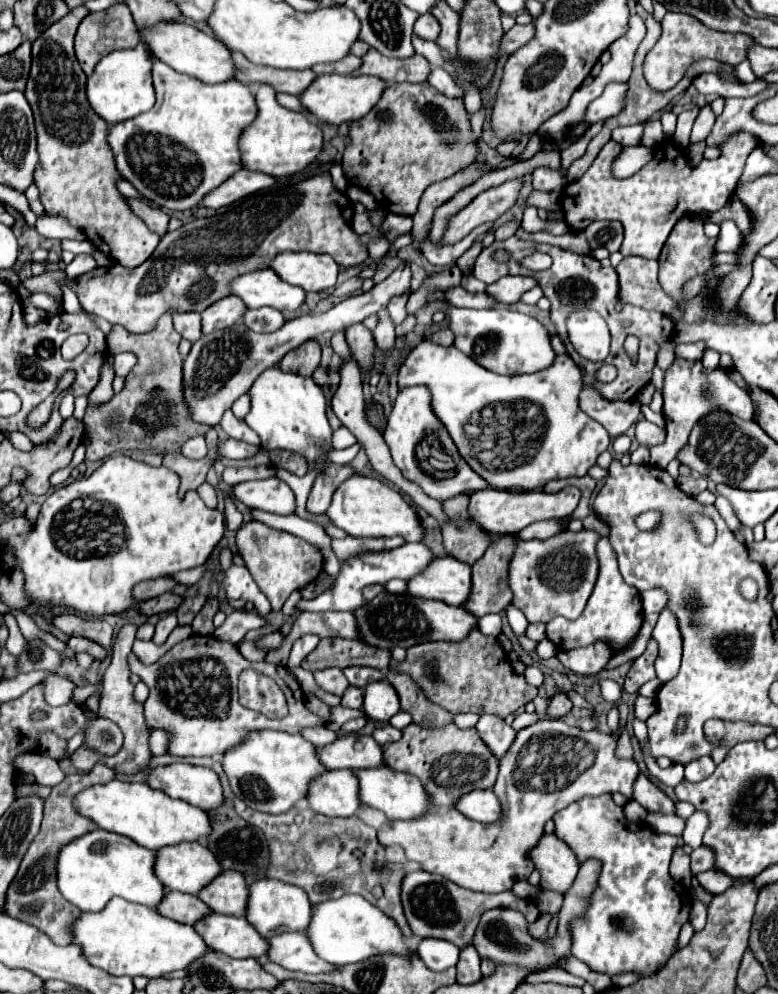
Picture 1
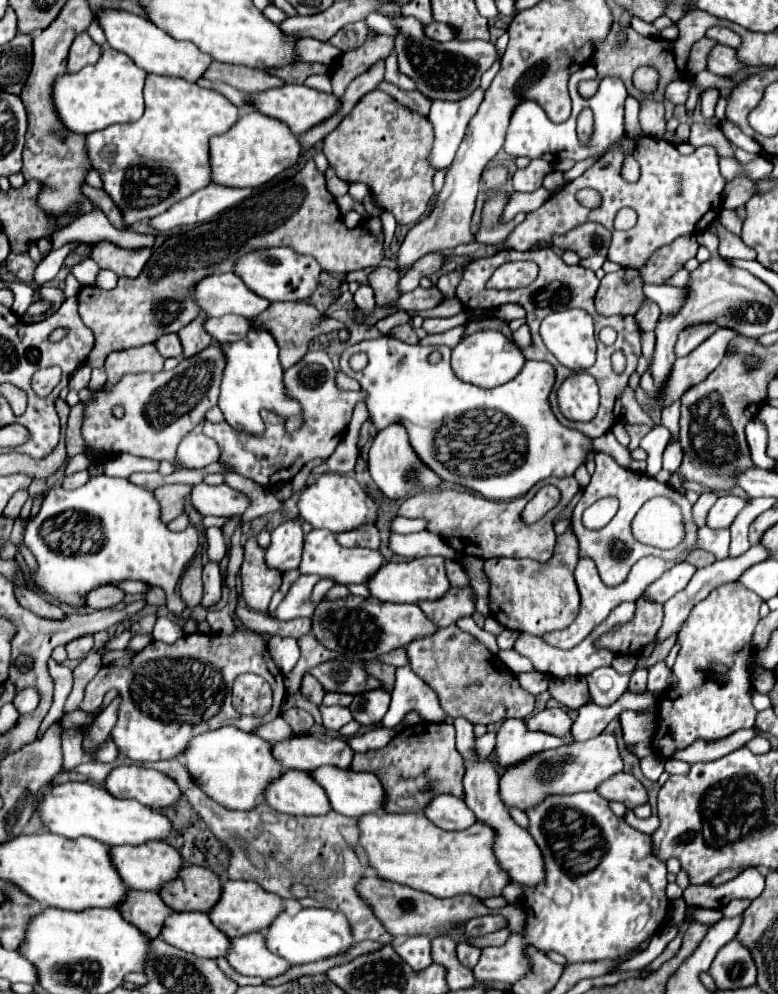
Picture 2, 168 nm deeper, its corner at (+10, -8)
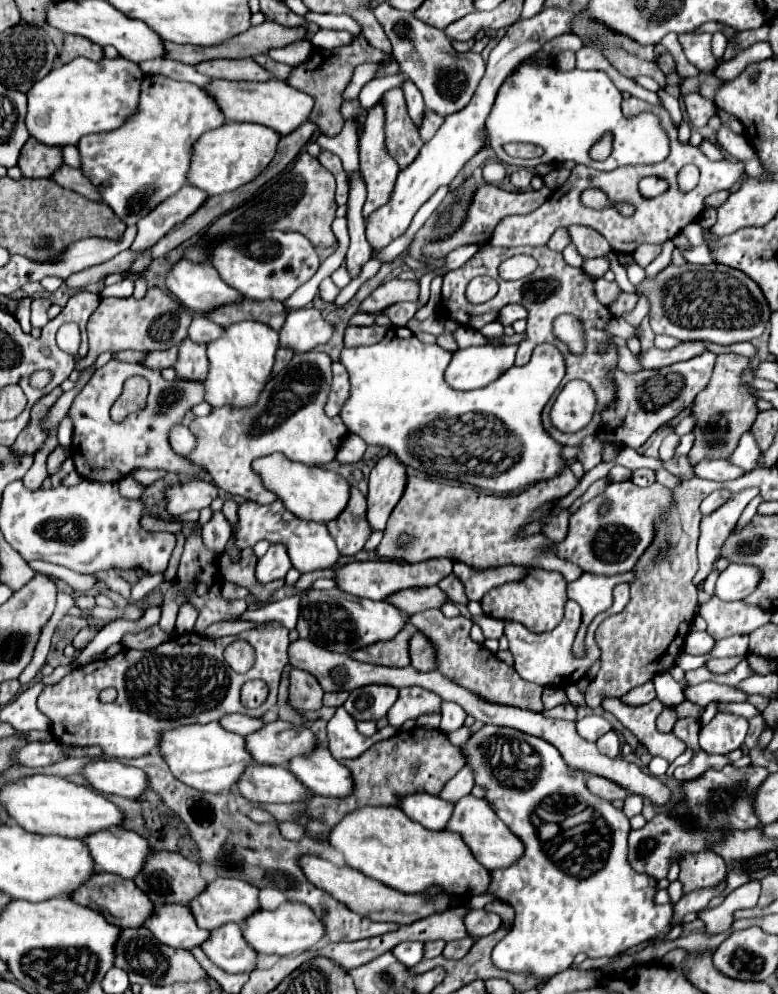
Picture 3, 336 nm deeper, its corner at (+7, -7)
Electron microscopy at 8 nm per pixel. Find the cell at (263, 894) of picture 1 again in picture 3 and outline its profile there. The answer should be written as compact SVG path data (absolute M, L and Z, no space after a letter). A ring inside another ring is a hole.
M217 877L215 881L211 881L207 885L207 889L195 897L191 903L189 903L189 909L193 911L199 927L203 929L217 929L217 925L227 925L229 921L233 923L243 923L247 917L251 917L257 909L261 909L259 905L259 889L255 885L249 885L247 881L241 881L241 879L223 879L223 877Z

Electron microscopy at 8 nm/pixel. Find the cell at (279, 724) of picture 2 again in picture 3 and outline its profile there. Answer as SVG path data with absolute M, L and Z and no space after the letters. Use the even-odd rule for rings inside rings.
M227 715L219 721L227 731L233 731L233 733L241 733L243 737L249 735L249 733L255 733L257 729L263 729L265 727L265 721L261 719L253 719L249 715Z

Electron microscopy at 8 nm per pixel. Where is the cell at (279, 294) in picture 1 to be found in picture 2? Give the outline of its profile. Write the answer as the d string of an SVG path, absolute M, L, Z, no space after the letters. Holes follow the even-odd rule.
M232 272L210 274L194 284L192 298L198 308L208 316L226 316L236 314L244 318L258 316L270 306L266 298L258 298L252 290L246 290L244 282Z

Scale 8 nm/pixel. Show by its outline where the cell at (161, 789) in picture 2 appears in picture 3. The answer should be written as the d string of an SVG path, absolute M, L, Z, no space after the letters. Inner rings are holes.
M115 759L91 761L83 769L83 777L89 781L93 789L105 795L137 799L149 791L149 781L141 769L123 765Z

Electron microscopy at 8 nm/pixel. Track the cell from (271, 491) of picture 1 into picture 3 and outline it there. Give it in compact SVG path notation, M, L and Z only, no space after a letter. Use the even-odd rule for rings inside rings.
M193 479L185 485L171 487L167 491L167 511L171 515L183 515L189 511L201 511L209 507L219 497L219 491L213 483L207 483L203 479Z

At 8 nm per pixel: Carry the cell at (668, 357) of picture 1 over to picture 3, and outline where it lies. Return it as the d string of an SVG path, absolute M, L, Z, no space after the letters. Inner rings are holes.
M615 317L615 319L609 323L607 331L609 331L611 335L615 335L615 337L623 339L623 341L627 341L627 339L635 337L635 329L633 329L633 327L631 327L627 321L623 321L621 317Z

